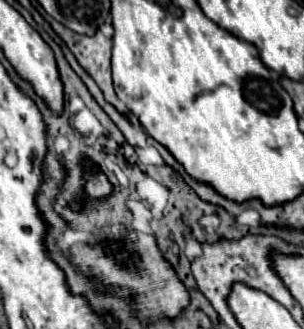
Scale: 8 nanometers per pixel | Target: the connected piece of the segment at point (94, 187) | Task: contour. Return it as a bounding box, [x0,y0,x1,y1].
[86,163,112,199]

